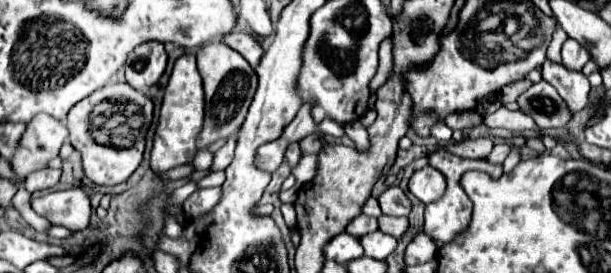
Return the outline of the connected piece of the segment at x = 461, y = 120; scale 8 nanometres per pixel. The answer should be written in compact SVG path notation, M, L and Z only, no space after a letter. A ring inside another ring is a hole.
M472 111L472 113L454 113L452 117L446 119L446 125L456 131L456 129L466 129L466 127L476 127L476 125L484 125L480 113Z

